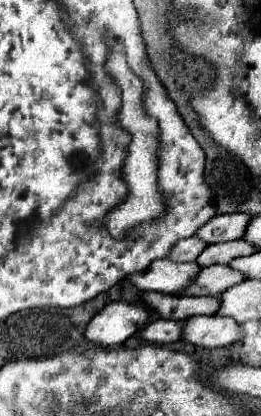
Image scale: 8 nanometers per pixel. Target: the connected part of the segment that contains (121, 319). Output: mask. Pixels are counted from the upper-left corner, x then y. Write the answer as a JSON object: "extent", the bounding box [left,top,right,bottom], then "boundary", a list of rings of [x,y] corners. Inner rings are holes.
{"extent":[84,301,150,347],"boundary":[[[112,301],[92,317],[84,335],[88,341],[102,347],[122,345],[148,321],[148,317],[150,311],[142,305],[128,301]]]}

